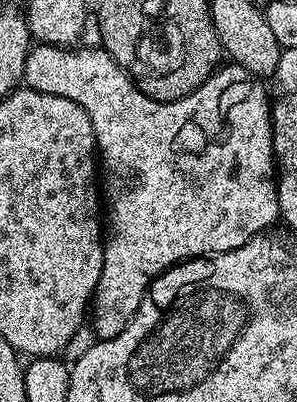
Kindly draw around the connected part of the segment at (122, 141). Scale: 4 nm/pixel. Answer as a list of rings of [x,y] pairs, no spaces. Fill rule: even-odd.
[[[34,44],[27,55],[23,67],[24,84],[28,88],[59,95],[63,99],[71,99],[71,103],[79,103],[87,111],[91,119],[93,134],[97,140],[99,165],[103,170],[103,201],[109,204],[107,209],[107,232],[104,234],[105,254],[103,255],[103,271],[99,275],[97,291],[91,302],[91,328],[102,341],[111,339],[122,333],[129,325],[129,320],[142,308],[141,300],[145,297],[145,288],[152,283],[153,277],[160,275],[164,269],[177,265],[180,261],[189,261],[192,257],[205,257],[226,253],[232,249],[243,247],[253,237],[269,231],[279,221],[281,208],[277,202],[277,183],[275,180],[275,158],[273,155],[273,123],[271,120],[271,97],[260,80],[250,74],[241,65],[225,63],[211,74],[193,93],[189,93],[178,101],[153,101],[134,83],[128,73],[123,72],[119,63],[111,59],[111,55],[102,48],[60,47],[58,45]]]

